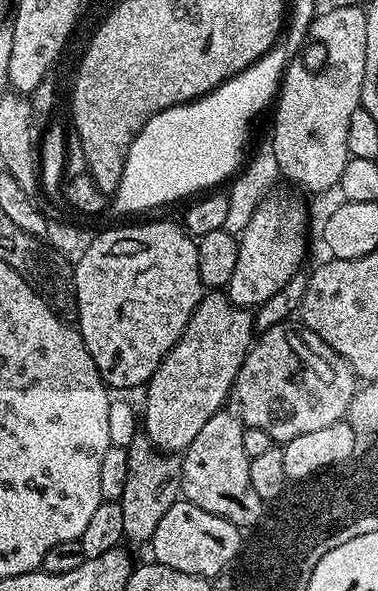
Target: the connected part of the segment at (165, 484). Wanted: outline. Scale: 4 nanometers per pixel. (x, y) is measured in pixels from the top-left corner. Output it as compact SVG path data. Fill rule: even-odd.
M136 436L133 444L126 447L129 476L125 480L125 492L118 501L121 516L125 519L123 537L128 543L131 541L147 544L150 543L153 532L157 532L161 516L169 512L172 504L180 501L183 489L183 460L179 456L164 456L145 436Z

